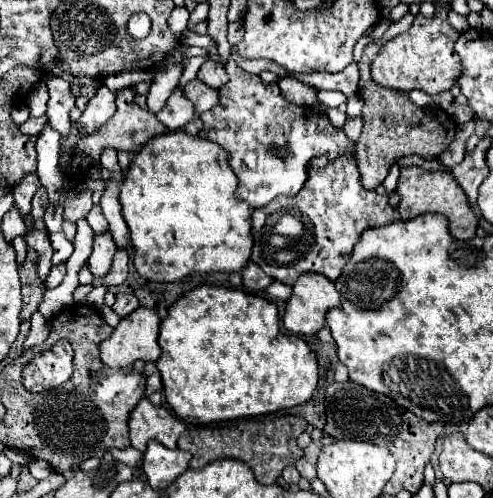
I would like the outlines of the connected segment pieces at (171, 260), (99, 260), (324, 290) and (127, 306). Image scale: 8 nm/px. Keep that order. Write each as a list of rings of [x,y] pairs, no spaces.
[[[182,129],[180,131],[168,131],[168,133],[162,133],[162,137],[150,139],[136,153],[136,157],[132,159],[132,163],[128,167],[128,173],[126,173],[126,177],[122,181],[122,187],[120,187],[122,217],[128,223],[132,245],[136,249],[134,251],[134,267],[136,267],[136,271],[142,277],[150,279],[150,281],[180,281],[180,279],[184,279],[186,275],[192,275],[192,273],[212,273],[212,271],[232,273],[232,271],[240,271],[250,261],[250,253],[252,253],[254,241],[252,241],[252,233],[250,233],[250,227],[252,227],[250,213],[252,211],[250,211],[250,207],[246,203],[242,203],[242,201],[236,199],[236,187],[238,187],[238,177],[234,175],[234,171],[228,165],[228,153],[218,143],[202,139],[202,137],[190,137]]]
[[[110,233],[96,235],[96,237],[94,237],[94,249],[92,249],[92,255],[90,255],[90,259],[88,259],[90,273],[92,273],[94,277],[106,277],[108,271],[110,271],[114,253],[116,253],[116,245],[114,245]]]
[[[302,273],[292,287],[292,297],[286,301],[282,325],[294,335],[316,335],[318,329],[326,325],[326,311],[332,307],[340,307],[340,293],[336,291],[334,283],[320,273]]]
[[[120,293],[120,295],[116,297],[116,303],[112,305],[112,309],[114,309],[114,313],[116,313],[118,317],[126,317],[126,315],[132,313],[136,307],[140,307],[138,297],[136,297],[136,295],[130,295],[130,293]]]

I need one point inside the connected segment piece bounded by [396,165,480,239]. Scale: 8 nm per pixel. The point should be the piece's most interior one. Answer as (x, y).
(422, 191)

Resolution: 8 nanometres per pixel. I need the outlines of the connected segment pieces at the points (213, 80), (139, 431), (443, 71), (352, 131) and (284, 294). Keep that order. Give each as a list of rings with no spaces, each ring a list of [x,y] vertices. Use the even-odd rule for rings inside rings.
[[[206,59],[204,65],[202,65],[200,71],[198,71],[198,79],[204,81],[206,85],[212,85],[214,89],[220,89],[220,87],[228,81],[228,75],[226,75],[224,67],[222,67],[218,61]]]
[[[146,397],[130,413],[128,427],[130,427],[132,447],[142,453],[146,451],[146,445],[150,439],[162,443],[164,447],[174,449],[176,439],[186,429],[186,425],[178,421],[168,409],[152,405]]]
[[[436,5],[434,17],[424,17],[418,13],[408,31],[382,45],[380,53],[372,61],[372,77],[378,85],[398,89],[398,91],[420,89],[430,95],[448,91],[456,83],[458,75],[462,73],[460,57],[454,51],[454,43],[458,37],[460,33],[454,31],[448,23],[446,7]]]
[[[348,117],[348,119],[346,119],[346,125],[344,125],[346,137],[348,137],[352,143],[356,143],[356,139],[360,137],[360,131],[362,131],[362,119],[360,119],[360,117],[356,117],[356,119]]]
[[[272,281],[272,283],[268,285],[266,293],[268,293],[270,297],[276,297],[276,299],[284,299],[284,301],[286,301],[286,299],[290,297],[290,287],[288,287],[288,285],[284,285],[284,283]]]

